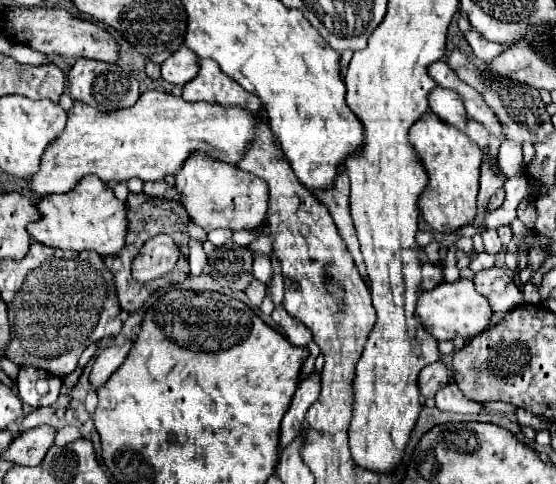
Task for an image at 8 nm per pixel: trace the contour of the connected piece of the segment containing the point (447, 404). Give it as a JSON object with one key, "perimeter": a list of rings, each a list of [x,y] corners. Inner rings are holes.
{"perimeter":[[[448,382],[442,386],[436,394],[436,408],[446,410],[446,412],[458,412],[458,414],[480,414],[484,406],[480,402],[468,400],[464,392],[458,388],[458,384]]]}

